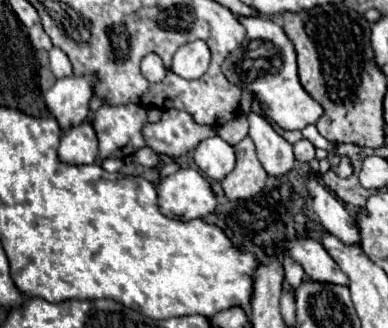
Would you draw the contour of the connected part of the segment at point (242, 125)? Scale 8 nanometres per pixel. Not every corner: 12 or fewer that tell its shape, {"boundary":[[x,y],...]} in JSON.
{"boundary":[[244,114],[218,128],[218,136],[236,146],[248,134]]}

